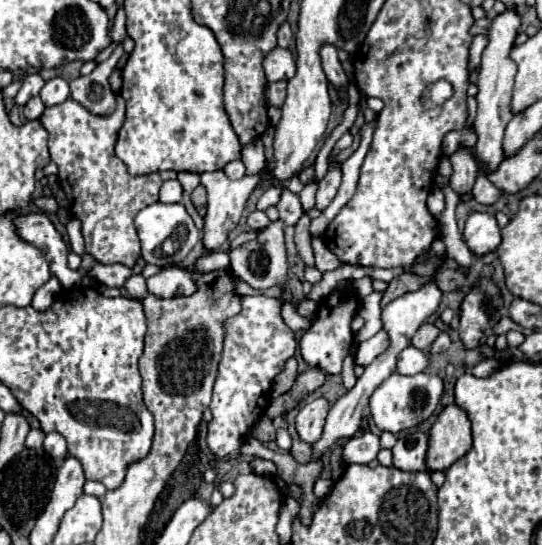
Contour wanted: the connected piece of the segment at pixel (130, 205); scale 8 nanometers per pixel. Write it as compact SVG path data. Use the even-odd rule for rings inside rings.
M120 95L116 111L108 117L92 115L74 99L66 99L60 105L48 107L40 121L50 133L50 159L58 165L58 181L70 203L72 217L82 223L86 253L104 265L122 263L134 267L140 259L140 239L134 227L134 217L140 209L158 201L160 183L176 179L176 171L140 177L126 171L126 165L114 153L118 131L124 123L124 99Z

